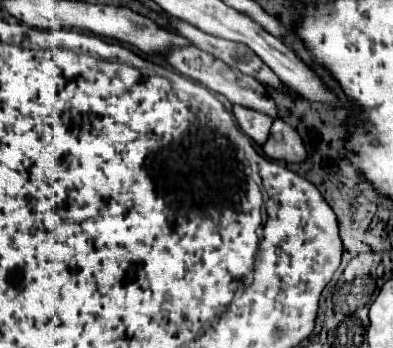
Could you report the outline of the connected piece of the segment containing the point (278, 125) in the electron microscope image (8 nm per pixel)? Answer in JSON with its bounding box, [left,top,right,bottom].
[262,120,308,162]

